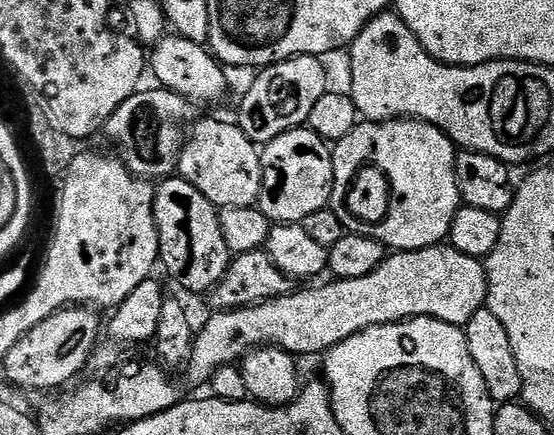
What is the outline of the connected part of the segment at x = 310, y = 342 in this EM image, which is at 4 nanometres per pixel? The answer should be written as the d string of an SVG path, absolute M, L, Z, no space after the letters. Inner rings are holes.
M442 242L436 244L433 248L424 248L418 252L398 252L394 251L392 254L386 255L385 260L375 270L371 270L371 274L363 274L363 278L355 278L354 280L338 280L334 279L333 284L325 284L322 288L309 288L313 286L305 286L300 290L294 290L287 296L276 296L273 300L265 300L262 304L253 304L250 308L236 308L234 312L222 312L220 310L214 311L213 317L206 322L205 325L200 325L199 331L196 333L193 342L193 356L190 358L187 365L187 373L189 372L189 380L193 384L208 385L220 368L227 368L236 365L238 362L245 359L254 348L262 346L276 346L282 348L284 352L293 353L294 357L302 358L301 356L313 356L324 354L333 348L339 342L343 342L347 338L351 338L355 334L359 334L368 328L374 328L380 324L399 324L403 320L414 320L420 316L427 318L435 318L439 322L447 322L448 324L455 324L464 326L471 318L471 314L475 314L479 309L486 307L489 299L489 279L485 273L485 265L482 261L471 258L467 254L463 254L459 250L455 250L448 243Z

